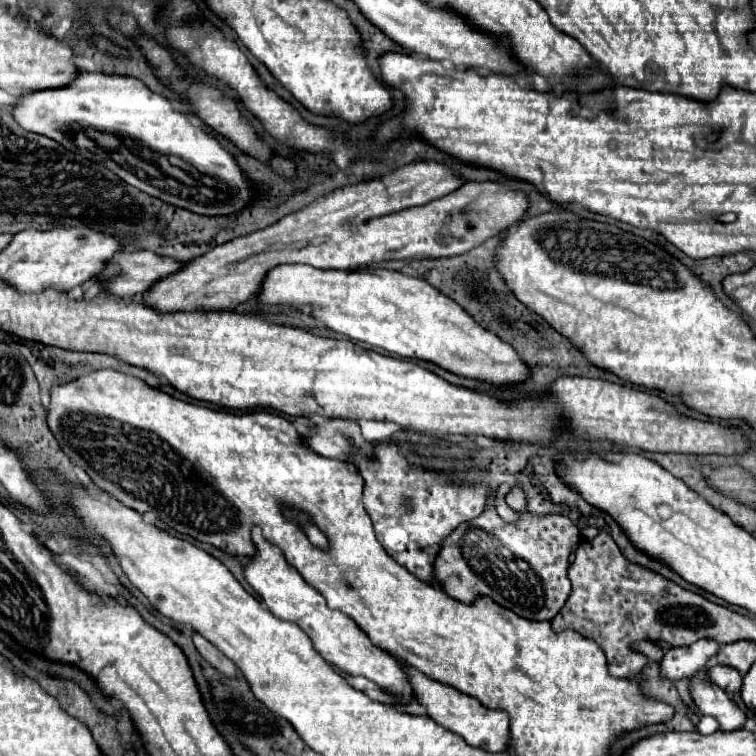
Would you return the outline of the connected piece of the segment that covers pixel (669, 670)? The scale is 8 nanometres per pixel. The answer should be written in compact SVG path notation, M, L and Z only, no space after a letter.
M701 638L699 642L693 642L691 646L677 646L669 648L661 660L661 678L663 680L683 680L693 678L699 670L707 666L707 662L721 650L721 642L715 642L713 638Z

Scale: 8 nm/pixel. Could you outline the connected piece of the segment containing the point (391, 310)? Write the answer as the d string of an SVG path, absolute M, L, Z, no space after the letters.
M283 264L271 268L271 274L263 278L257 300L267 306L311 308L311 318L333 332L383 348L395 356L435 362L467 378L509 384L527 376L525 362L509 344L477 324L455 300L417 276L383 268L319 270L307 264Z

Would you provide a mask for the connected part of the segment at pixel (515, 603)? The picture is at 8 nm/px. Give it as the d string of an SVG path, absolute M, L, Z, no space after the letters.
M513 488L505 500L521 514L521 522L507 524L495 510L485 510L475 520L457 526L453 534L441 542L441 550L435 558L435 582L461 602L471 602L477 594L485 594L529 620L551 620L571 590L567 558L577 544L579 528L559 514L545 518L529 514L521 488Z

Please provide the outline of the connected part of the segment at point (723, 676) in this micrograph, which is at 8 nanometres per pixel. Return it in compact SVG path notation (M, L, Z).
M711 664L707 668L707 678L719 686L721 690L725 690L727 694L733 694L733 692L739 692L741 688L741 674L731 668L731 666L721 666L721 664Z

